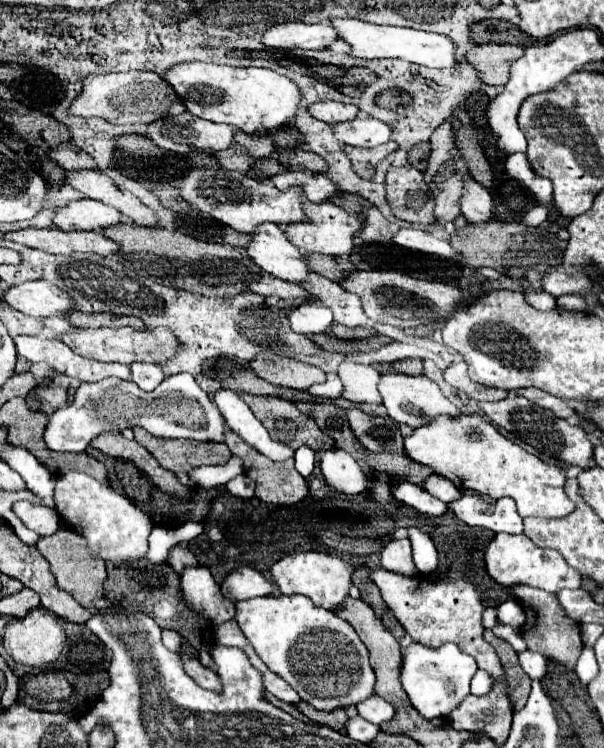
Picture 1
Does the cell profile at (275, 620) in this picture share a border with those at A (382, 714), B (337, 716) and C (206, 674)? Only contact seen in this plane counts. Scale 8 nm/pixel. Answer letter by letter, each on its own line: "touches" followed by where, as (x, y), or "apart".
A: touches (365, 700)
B: touches (320, 709)
C: apart

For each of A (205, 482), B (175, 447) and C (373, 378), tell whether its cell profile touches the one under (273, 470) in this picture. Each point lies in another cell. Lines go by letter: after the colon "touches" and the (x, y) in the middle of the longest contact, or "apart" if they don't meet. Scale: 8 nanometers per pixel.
A: touches (240, 460)
B: touches (228, 447)
C: apart

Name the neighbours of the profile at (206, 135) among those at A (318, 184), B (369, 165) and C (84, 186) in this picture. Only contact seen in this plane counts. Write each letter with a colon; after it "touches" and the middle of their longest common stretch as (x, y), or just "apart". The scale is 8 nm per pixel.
A: apart
B: apart
C: apart

